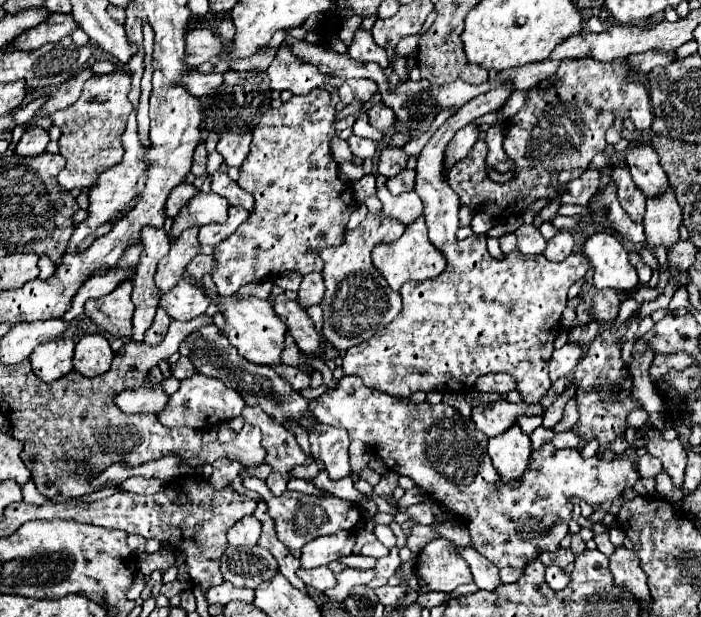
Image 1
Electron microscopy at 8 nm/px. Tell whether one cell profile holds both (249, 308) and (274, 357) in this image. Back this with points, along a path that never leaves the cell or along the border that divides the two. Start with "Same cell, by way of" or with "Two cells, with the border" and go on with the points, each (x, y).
Same cell, by way of (259, 325), (260, 337)

